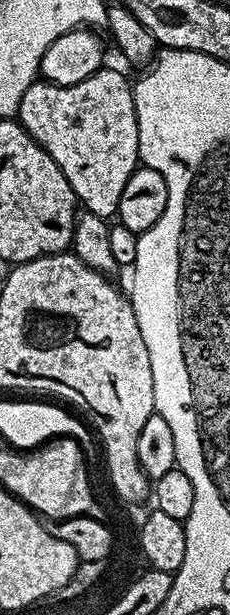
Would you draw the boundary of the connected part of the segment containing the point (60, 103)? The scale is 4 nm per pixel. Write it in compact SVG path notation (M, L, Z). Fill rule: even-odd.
M103 69L67 87L35 81L24 93L16 118L22 128L44 148L48 157L60 165L60 173L68 177L68 185L72 185L75 200L85 210L105 220L117 216L124 185L128 185L128 177L132 177L132 173L140 166L134 88L129 78L126 80L118 71Z

